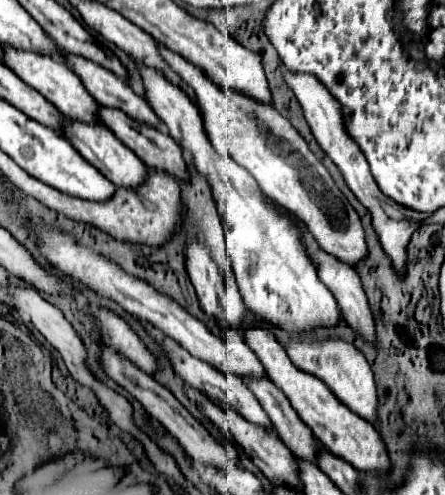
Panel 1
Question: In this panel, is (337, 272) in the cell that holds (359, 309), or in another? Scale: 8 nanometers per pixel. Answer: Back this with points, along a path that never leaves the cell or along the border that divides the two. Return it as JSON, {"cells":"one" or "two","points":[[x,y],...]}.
{"cells":"one","points":[[344,291]]}

